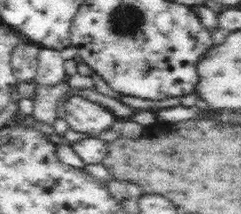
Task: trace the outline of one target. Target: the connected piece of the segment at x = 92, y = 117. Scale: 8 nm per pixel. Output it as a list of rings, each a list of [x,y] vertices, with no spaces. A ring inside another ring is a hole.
[[[80,94],[67,98],[63,105],[65,115],[61,126],[86,133],[89,136],[98,136],[101,132],[109,130],[118,118],[106,107]]]

